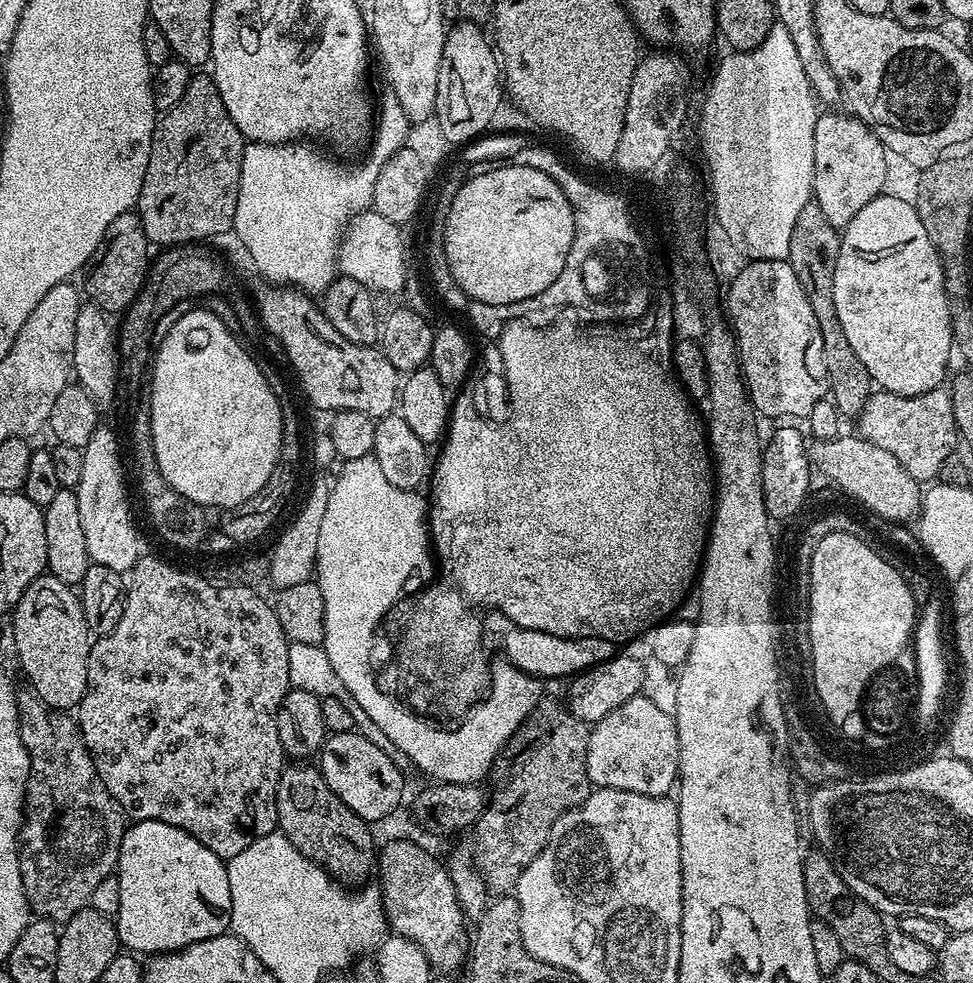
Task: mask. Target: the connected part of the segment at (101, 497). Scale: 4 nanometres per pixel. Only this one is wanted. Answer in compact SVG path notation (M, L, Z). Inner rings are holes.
M108 432L93 434L82 449L81 480L74 491L78 498L78 518L82 518L82 534L86 534L89 561L128 574L140 559L142 549L136 524L128 513L128 492L124 489L126 477L116 472L116 454L112 454L112 443L112 436Z

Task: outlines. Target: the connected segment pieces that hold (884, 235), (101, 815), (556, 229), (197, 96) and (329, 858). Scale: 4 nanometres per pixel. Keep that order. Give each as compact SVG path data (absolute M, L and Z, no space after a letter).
M881 194L866 202L842 229L838 266L834 266L834 310L838 310L838 322L842 322L850 347L877 389L899 396L921 396L934 390L932 384L936 386L940 380L949 357L948 308L944 308L940 289L943 266L915 203L896 195Z
M31 690L17 691L18 726L22 746L30 758L28 781L24 784L24 823L18 840L22 886L29 909L37 917L53 922L69 920L78 910L89 907L95 888L102 878L116 872L126 817L120 803L106 790L94 762L90 758L75 719L43 704Z
M509 162L490 174L470 177L450 202L445 222L446 259L458 286L483 304L529 302L562 274L576 223L562 186L534 170Z
M193 75L191 82L186 86L186 94L182 94L182 102L178 102L178 106L174 106L157 119L156 129L152 135L150 162L146 166L146 178L142 182L140 196L136 199L136 208L142 222L142 230L146 234L149 245L192 246L197 242L208 242L204 240L210 239L211 236L220 236L223 232L231 233L233 231L232 223L234 222L234 214L238 210L238 190L242 178L242 158L244 157L245 147L244 136L238 130L238 126L234 126L234 118L230 118L230 114L222 102L222 94L218 94L218 86L213 82L211 75Z
M292 762L285 767L278 778L278 790L276 791L276 823L279 831L283 832L290 842L306 858L310 858L320 868L325 868L333 881L339 882L345 886L360 886L365 883L368 875L373 875L374 865L378 860L378 844L372 841L372 832L369 821L364 820L330 786L326 786L324 776L319 767L313 766L308 762Z

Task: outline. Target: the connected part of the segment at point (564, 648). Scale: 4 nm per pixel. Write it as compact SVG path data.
M508 624L506 630L510 634L504 638L504 645L502 645L504 654L516 668L537 678L545 678L544 676L571 678L588 671L589 668L595 668L598 664L605 664L614 656L614 646L606 638L555 636L554 634L546 634L542 630L532 632L528 628L519 628L517 624Z

